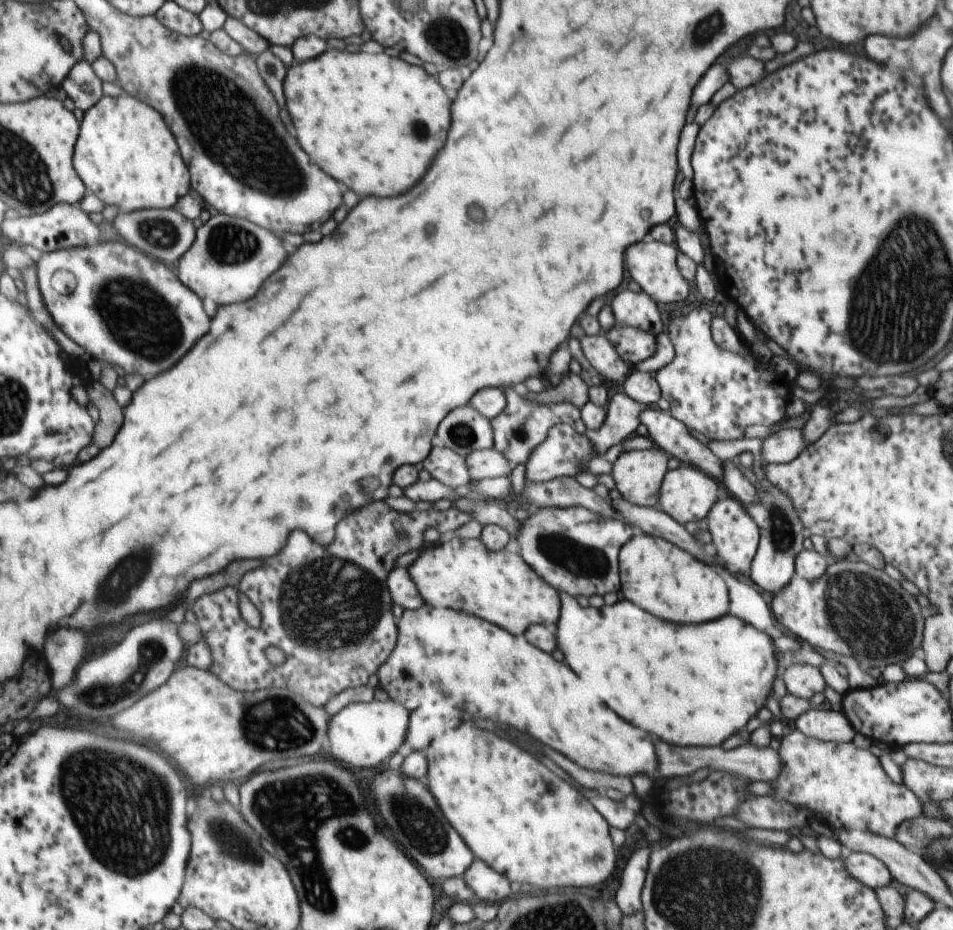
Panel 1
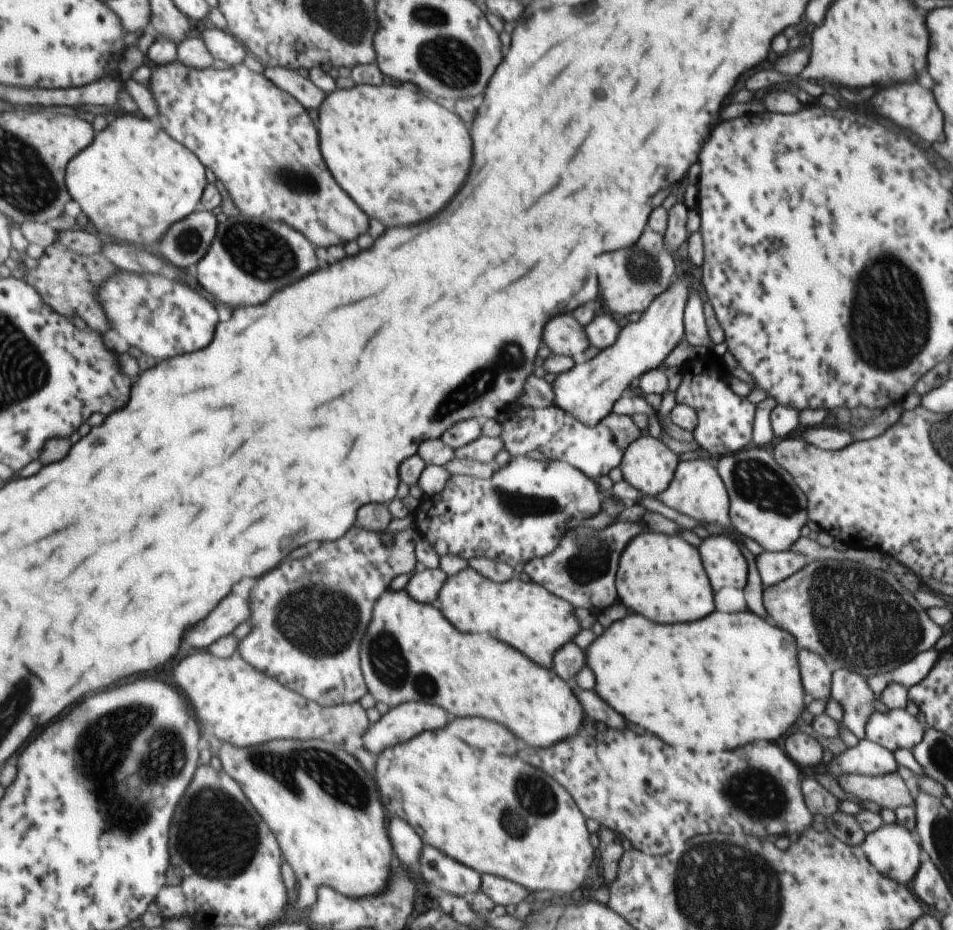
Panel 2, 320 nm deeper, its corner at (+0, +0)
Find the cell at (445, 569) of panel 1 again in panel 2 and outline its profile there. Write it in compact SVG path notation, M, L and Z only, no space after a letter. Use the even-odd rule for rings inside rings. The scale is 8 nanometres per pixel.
M468 566L455 575L448 576L437 594L437 606L459 632L491 634L519 652L527 652L535 664L551 668L551 660L558 648L567 644L577 632L579 622L571 604L555 596L533 581L521 582L517 576L504 583L483 578Z

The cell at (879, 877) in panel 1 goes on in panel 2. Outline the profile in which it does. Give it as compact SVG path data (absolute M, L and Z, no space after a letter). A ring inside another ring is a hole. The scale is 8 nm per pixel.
M894 822L866 833L859 848L880 875L909 886L918 872L919 845L907 828Z

